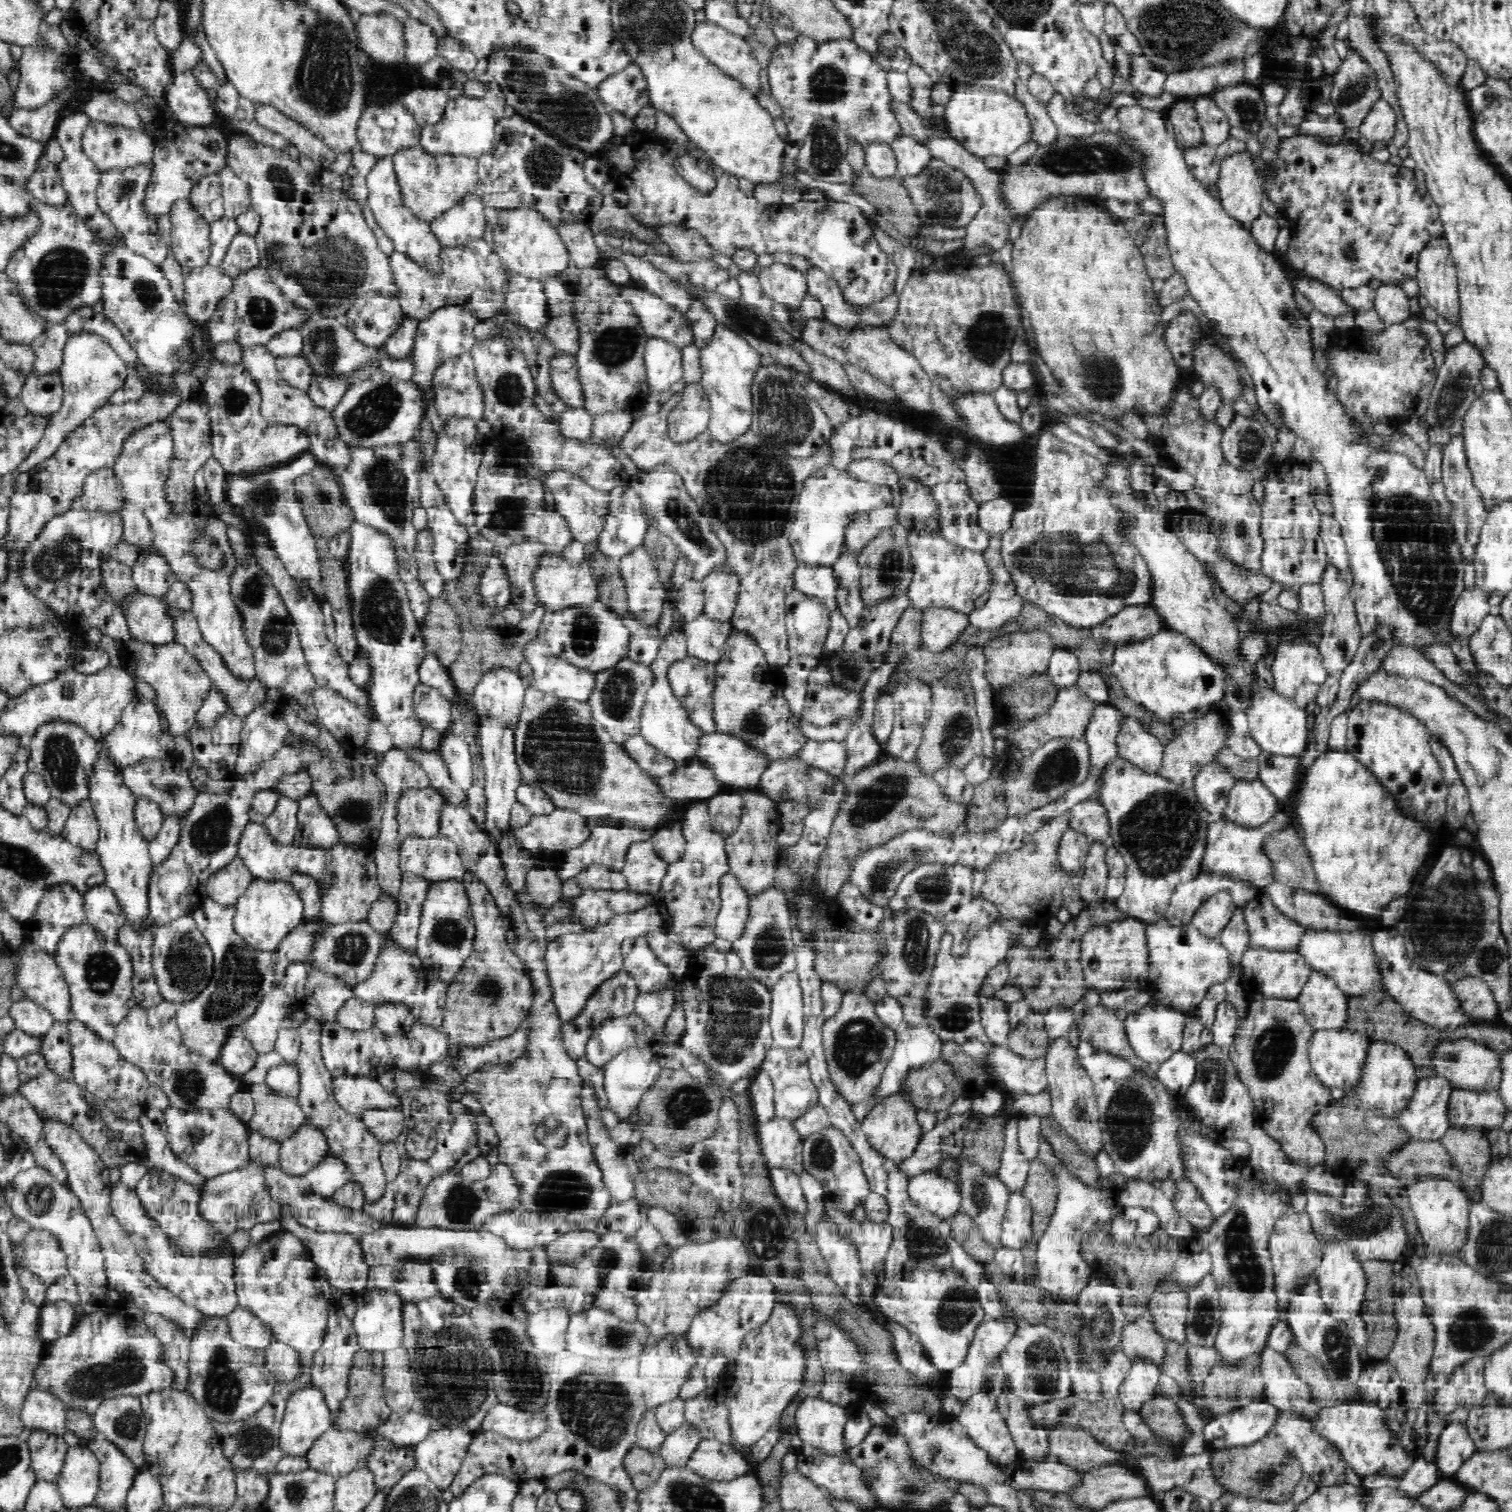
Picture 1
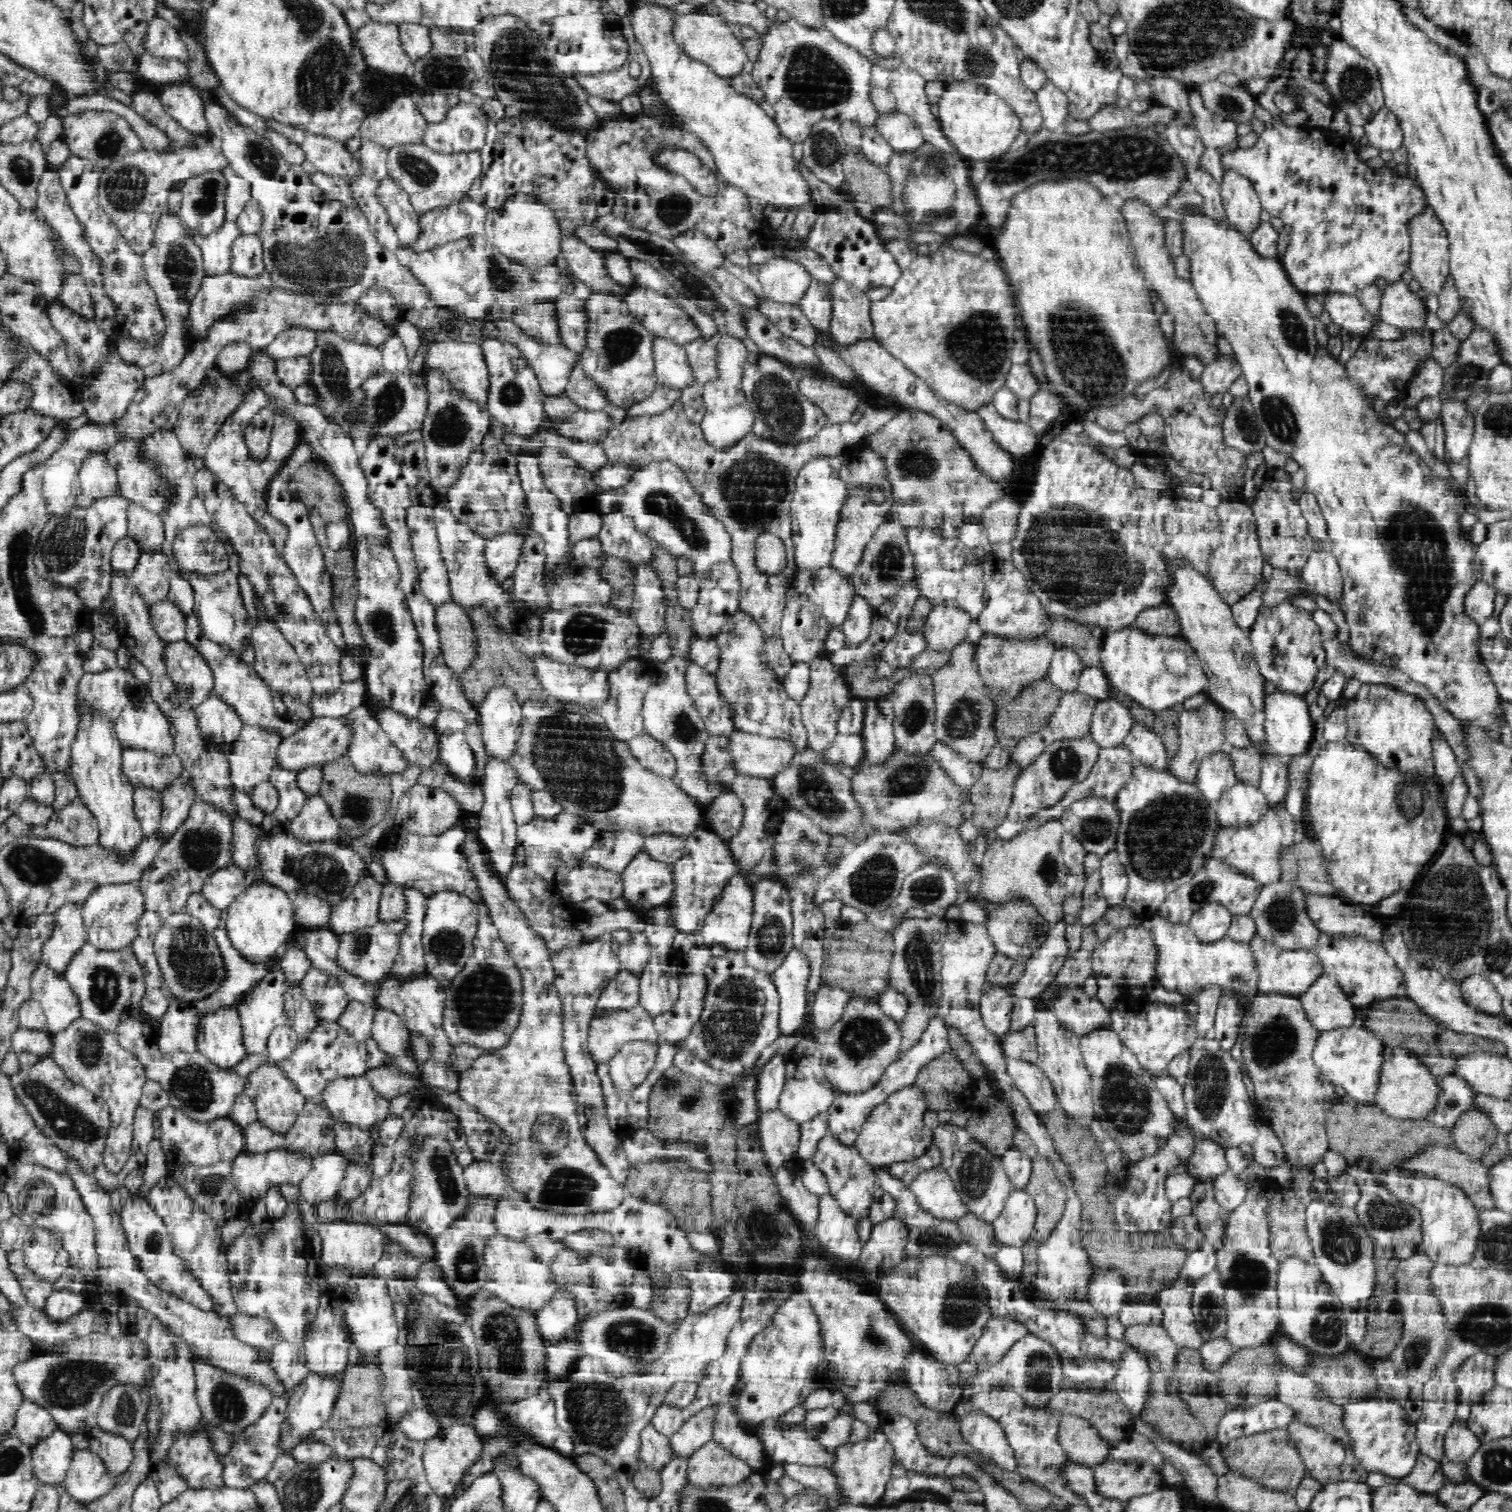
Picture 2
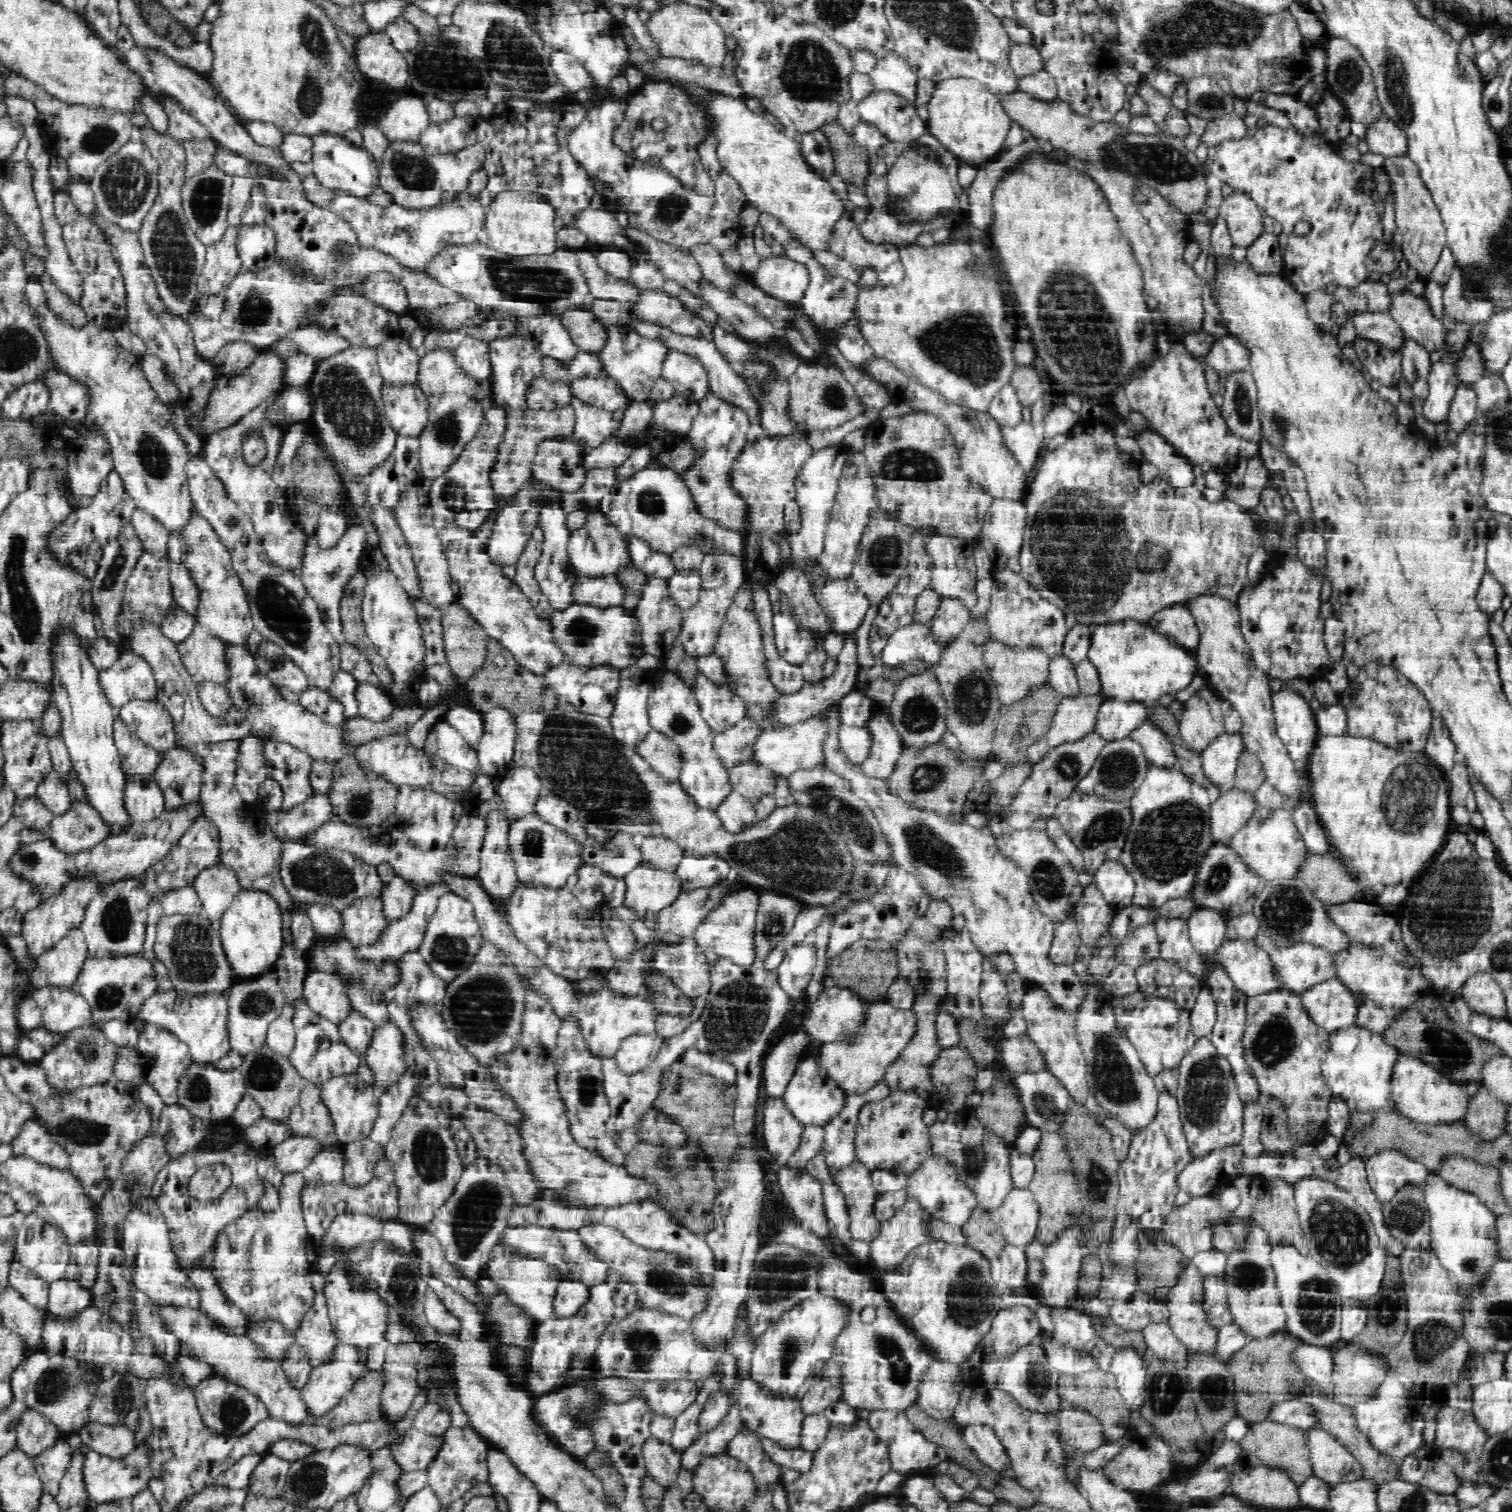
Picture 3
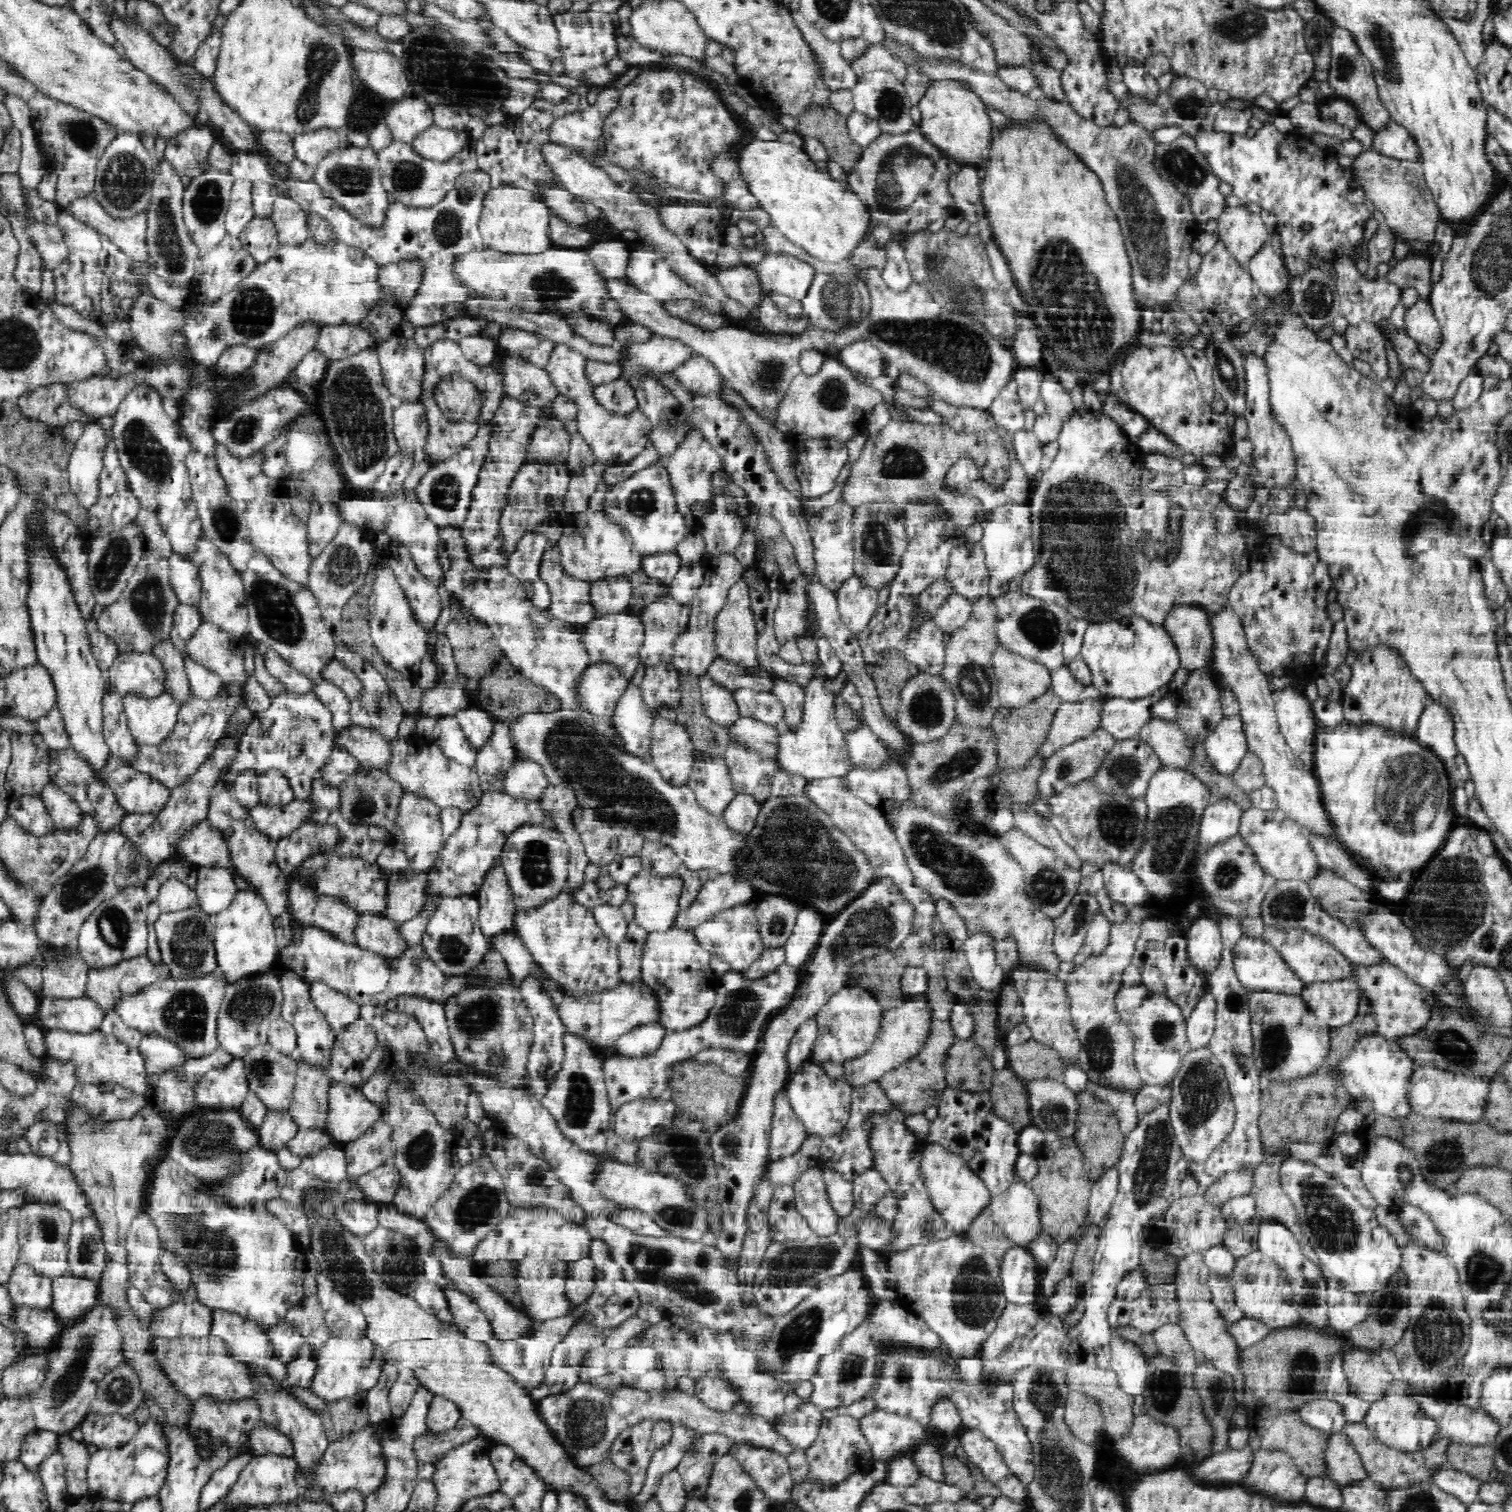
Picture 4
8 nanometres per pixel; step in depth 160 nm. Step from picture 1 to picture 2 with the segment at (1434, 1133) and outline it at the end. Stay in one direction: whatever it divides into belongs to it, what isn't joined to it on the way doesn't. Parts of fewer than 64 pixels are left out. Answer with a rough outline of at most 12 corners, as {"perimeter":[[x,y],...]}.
{"perimeter":[[1438,1080],[1435,1105],[1422,1119],[1449,1129],[1472,1108],[1465,1080]]}

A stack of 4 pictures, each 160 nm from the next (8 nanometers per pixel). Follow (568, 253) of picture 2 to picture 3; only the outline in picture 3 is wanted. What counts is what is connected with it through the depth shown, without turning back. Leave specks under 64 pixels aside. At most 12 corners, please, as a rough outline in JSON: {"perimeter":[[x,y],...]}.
{"perimeter":[[569,249],[594,299],[616,300],[627,311],[640,290],[608,275],[596,250]]}

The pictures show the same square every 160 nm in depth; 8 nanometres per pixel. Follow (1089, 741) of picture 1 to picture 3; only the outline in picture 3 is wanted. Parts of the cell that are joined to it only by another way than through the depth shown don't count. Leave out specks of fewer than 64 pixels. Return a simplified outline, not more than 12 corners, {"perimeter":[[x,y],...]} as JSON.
{"perimeter":[[1104,698],[1094,732],[1106,743],[1129,738],[1151,704]]}

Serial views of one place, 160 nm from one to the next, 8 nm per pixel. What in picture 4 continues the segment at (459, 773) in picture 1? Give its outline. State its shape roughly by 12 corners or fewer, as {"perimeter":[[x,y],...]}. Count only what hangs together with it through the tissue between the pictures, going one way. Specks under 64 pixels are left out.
{"perimeter":[[439,717],[432,743],[474,769],[478,749],[456,717]]}

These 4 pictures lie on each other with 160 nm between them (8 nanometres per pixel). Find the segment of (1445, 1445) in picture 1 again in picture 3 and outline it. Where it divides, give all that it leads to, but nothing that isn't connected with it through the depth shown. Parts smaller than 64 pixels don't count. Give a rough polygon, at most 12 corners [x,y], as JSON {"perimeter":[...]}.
{"perimeter":[[1438,1410],[1436,1449],[1482,1449],[1488,1434],[1471,1411]]}

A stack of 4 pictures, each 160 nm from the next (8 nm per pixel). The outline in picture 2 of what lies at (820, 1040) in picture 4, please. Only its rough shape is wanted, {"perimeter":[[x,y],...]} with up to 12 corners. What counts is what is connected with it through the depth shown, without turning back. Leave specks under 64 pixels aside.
{"perimeter":[[824,984],[813,1005],[820,1032],[840,1020],[851,999],[844,989]]}

